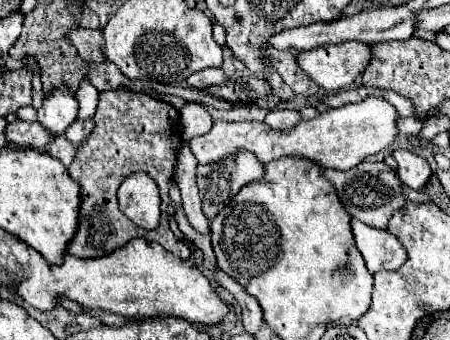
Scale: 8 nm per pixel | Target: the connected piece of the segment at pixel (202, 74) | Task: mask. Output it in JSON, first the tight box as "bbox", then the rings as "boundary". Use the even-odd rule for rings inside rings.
{"bbox":[187,69,227,89],"boundary":[[[203,69],[199,73],[191,73],[187,79],[187,85],[193,89],[207,89],[211,85],[221,85],[227,81],[227,77],[223,75],[223,69]]]}

